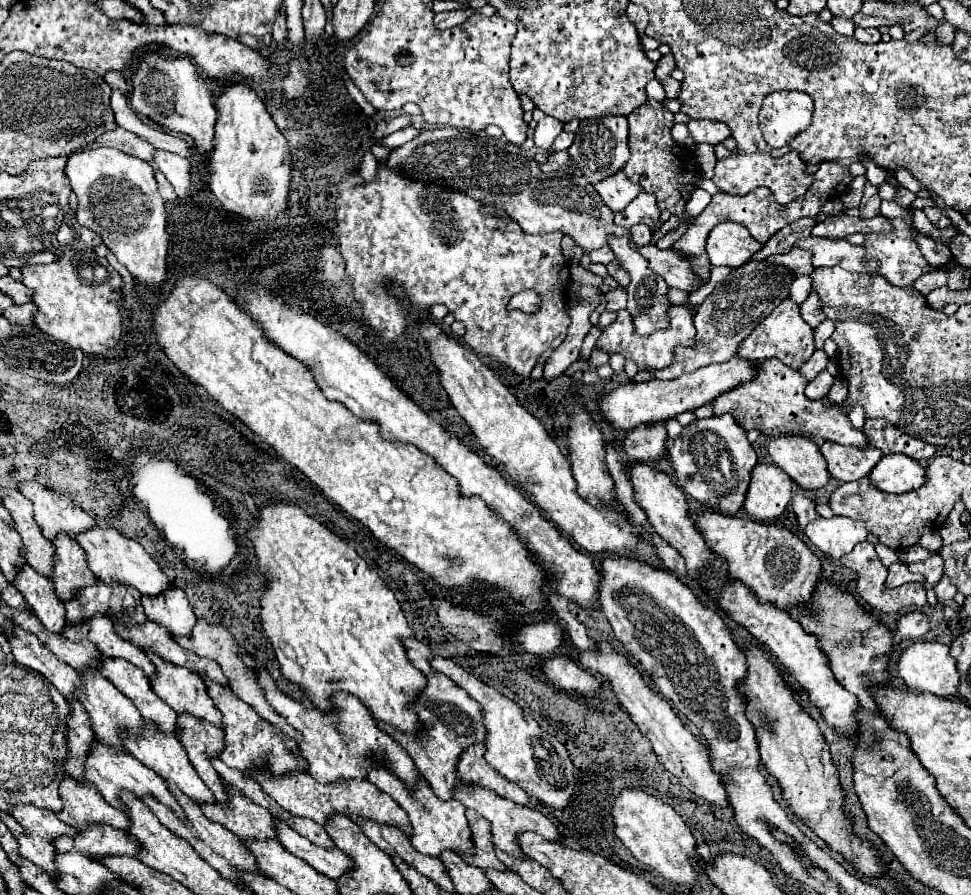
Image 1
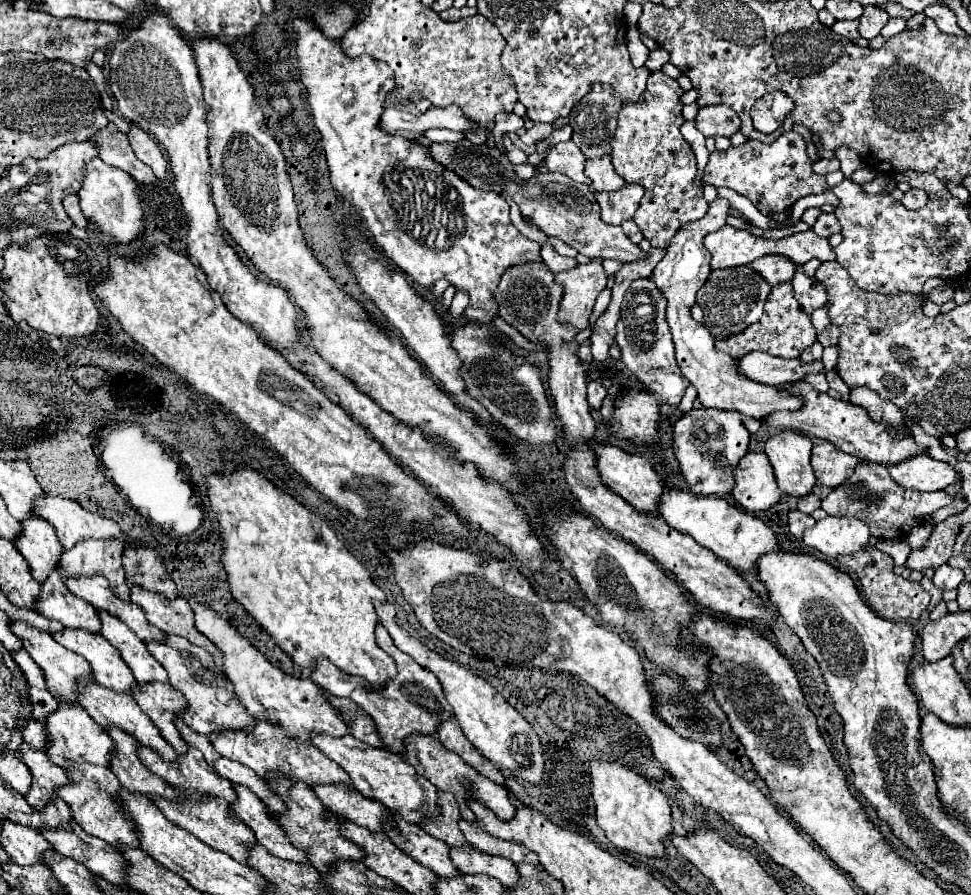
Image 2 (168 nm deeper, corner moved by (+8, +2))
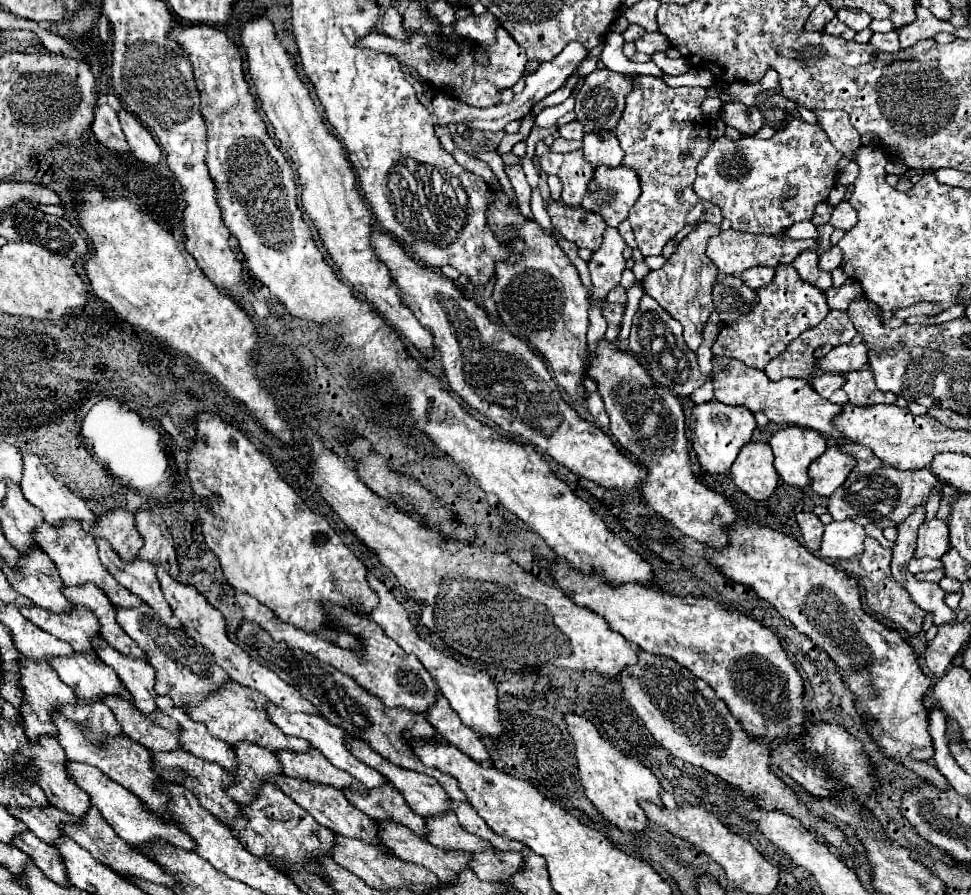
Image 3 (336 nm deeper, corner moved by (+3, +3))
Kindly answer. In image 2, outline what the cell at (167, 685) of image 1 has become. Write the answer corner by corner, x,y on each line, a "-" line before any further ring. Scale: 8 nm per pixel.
97,610
101,618
101,636
107,638
121,654
125,664
131,668
137,682
167,682
167,672
159,662
147,654
147,648
143,648
143,642
135,636
135,632
119,622
119,618
111,616
105,610

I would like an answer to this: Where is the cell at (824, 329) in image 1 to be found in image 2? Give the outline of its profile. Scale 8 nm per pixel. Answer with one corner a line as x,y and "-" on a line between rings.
825,304
823,308
815,310
815,314
811,314
811,320
813,320
813,326
815,326
817,332
821,332
823,326
829,324
829,314
827,314
827,310
829,310
829,304

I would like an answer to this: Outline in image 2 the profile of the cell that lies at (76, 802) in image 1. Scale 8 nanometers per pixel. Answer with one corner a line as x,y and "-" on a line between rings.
23,742
19,750
15,752
21,762
31,772
31,790
25,794
25,800
35,808
43,808
51,798
55,798
55,786
63,786
69,782
65,770
61,766
55,766
43,750
35,750
33,746
27,746

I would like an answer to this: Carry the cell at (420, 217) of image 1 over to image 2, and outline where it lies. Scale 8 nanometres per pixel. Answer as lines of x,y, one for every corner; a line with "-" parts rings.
307,16
293,20
297,60
301,82
307,88
307,100
313,112
317,130
321,132
323,150
329,164
331,186
343,198
343,206
353,206
371,230
375,242
385,250
387,258
393,260
413,282
421,286
433,286
435,280
445,278
457,290
465,290
471,296
465,308
465,318
477,324
491,324
497,316
497,304
493,290
499,284
501,274
523,262
541,260
539,244
525,238
509,220
509,204
495,192
479,190
467,184
463,178
435,162
429,148
417,144
405,134
389,134
379,128
379,118
385,110
385,98
395,88
393,70
369,54
349,58
341,50
341,38
331,40
323,30

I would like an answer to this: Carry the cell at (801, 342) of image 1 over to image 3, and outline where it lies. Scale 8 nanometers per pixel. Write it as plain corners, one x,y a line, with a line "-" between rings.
792,265
776,267
774,279
766,287
758,289
758,299
758,305
748,315
742,315
734,325
722,327
712,345
712,353
716,357
734,357
744,361
748,367
764,369
772,357
784,353
784,347
788,347
806,329
818,325
830,311
824,293
804,283

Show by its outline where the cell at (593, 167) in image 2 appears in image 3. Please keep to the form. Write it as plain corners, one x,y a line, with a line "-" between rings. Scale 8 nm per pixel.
612,131
586,133
582,147
584,147
586,161
594,169
598,169
600,165
616,167
622,163
622,147
618,145
618,139

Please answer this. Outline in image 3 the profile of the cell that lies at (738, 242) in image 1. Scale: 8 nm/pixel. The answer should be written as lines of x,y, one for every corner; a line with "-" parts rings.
824,225
824,235
820,235
818,241
806,239
806,241
794,241
790,237
768,237
768,235
754,235
754,233
744,233
744,231
720,231
716,237
712,237
708,241
708,249
706,255
710,257
710,261
724,273
724,275
738,275
748,267
756,267
756,265
764,265
764,267
778,267
778,265
790,265
802,251
814,251
818,255
826,253
832,243
830,243
830,235
832,235
834,227
832,225

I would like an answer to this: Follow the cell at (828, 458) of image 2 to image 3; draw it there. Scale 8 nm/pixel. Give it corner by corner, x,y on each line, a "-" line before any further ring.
834,445
834,447
828,447
812,465
810,465
810,469
808,469
808,475
810,475
810,479
812,479
812,489
818,493
818,495
832,495
844,481
846,481
846,477
850,475
850,471
856,467
856,459
852,459
852,455
846,455
838,445

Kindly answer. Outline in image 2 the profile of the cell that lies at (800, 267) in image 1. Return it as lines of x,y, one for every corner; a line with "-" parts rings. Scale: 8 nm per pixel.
779,256
759,258
759,260
751,262
751,268
757,274
761,274
765,278
765,282
769,282
771,286
791,280
791,274
795,274
795,264
787,262
787,258
779,258

